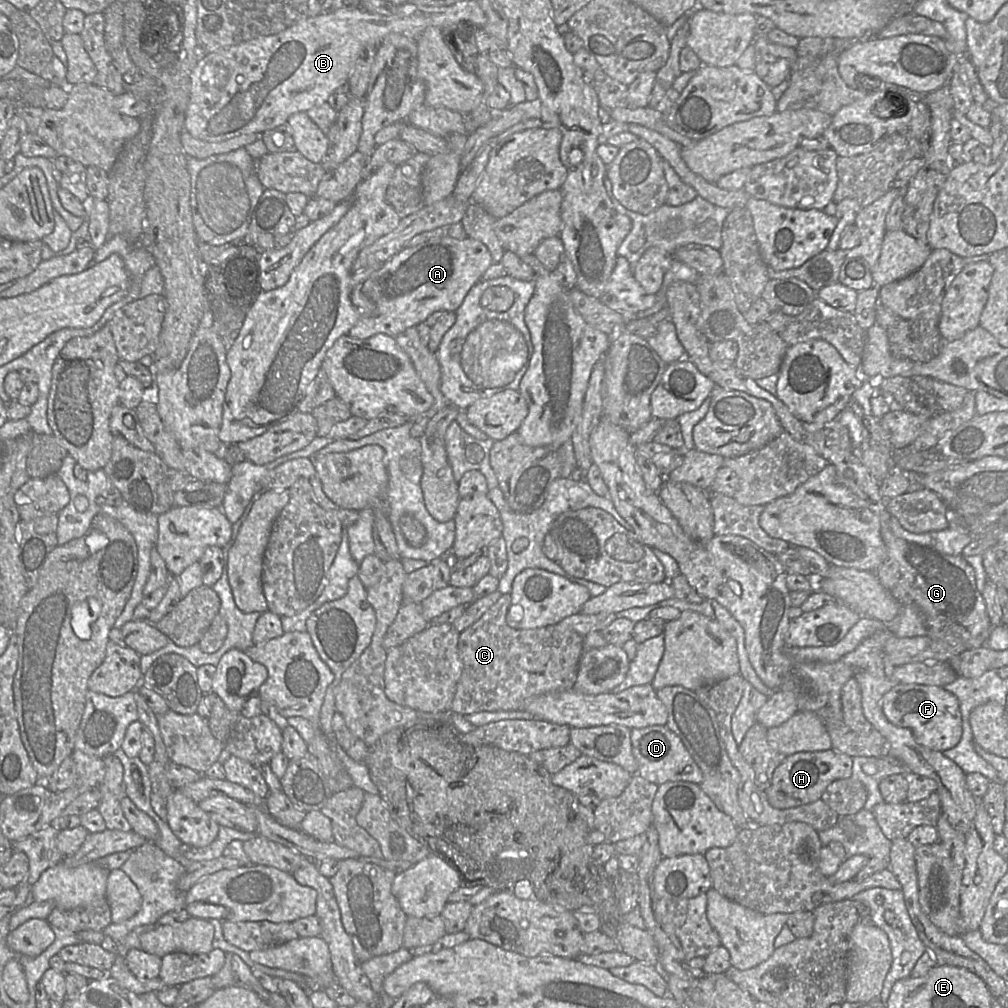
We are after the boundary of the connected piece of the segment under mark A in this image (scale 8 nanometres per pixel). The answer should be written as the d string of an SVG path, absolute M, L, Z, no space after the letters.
M450 237L431 239L415 247L403 248L363 283L353 287L351 302L364 314L347 335L367 339L383 333L395 338L406 329L424 322L436 311L455 312L491 262L488 248L469 237L462 240Z

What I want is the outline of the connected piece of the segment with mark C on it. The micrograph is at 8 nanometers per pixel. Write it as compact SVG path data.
M502 594L479 620L460 632L458 653L464 667L456 686L451 712L467 715L483 711L518 711L523 709L524 701L532 696L573 689L584 652L583 637L574 631L559 631L555 625L532 629L511 628L506 622L510 604L511 595Z

